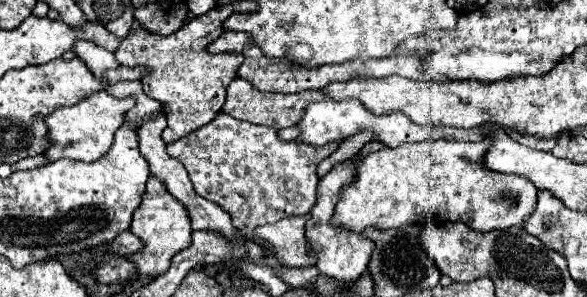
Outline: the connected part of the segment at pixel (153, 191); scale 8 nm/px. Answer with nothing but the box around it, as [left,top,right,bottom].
[129,175,191,277]

